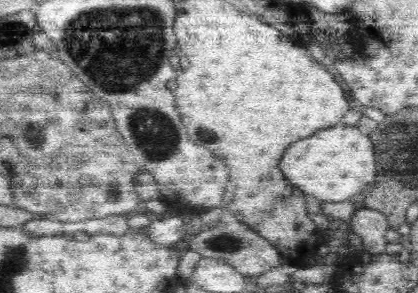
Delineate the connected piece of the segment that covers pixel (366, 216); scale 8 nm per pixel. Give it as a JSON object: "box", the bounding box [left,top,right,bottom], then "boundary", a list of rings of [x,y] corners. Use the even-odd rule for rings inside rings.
{"box":[350,207,388,254],"boundary":[[[358,207],[350,222],[354,234],[362,238],[365,250],[371,254],[385,252],[386,239],[383,236],[388,228],[388,222],[380,211]]]}

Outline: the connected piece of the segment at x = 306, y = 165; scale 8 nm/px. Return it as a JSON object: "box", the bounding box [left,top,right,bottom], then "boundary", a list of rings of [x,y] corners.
{"box":[280,124,376,202],"boundary":[[[338,124],[318,132],[312,138],[292,144],[280,160],[280,170],[286,180],[306,196],[321,202],[338,202],[358,199],[369,183],[375,180],[376,158],[369,135],[360,132],[358,126]]]}

